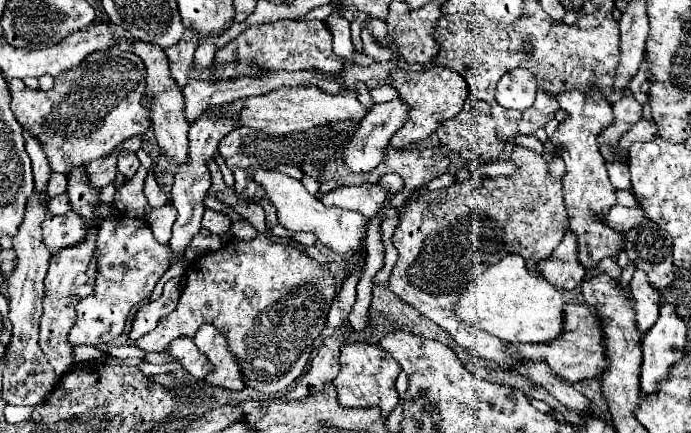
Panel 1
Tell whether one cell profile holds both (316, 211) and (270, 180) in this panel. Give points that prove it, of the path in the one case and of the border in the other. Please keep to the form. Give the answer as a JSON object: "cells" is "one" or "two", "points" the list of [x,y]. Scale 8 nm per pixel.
{"cells":"one","points":[[295,192]]}

